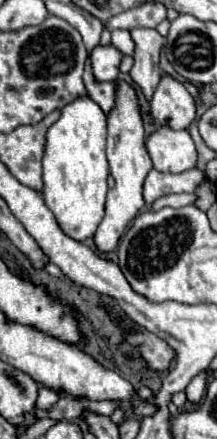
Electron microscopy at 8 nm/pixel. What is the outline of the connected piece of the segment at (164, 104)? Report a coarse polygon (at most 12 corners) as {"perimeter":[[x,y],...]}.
{"perimeter":[[163,75],[151,97],[157,125],[187,129],[195,99]]}

